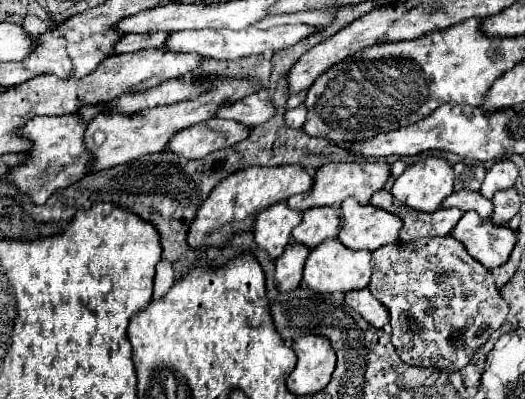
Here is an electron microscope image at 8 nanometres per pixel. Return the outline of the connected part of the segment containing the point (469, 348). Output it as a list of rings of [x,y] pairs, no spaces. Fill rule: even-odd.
[[[454,237],[416,239],[410,243],[392,243],[372,253],[372,281],[370,293],[388,307],[392,325],[392,345],[402,361],[418,367],[438,369],[462,369],[470,363],[474,353],[488,341],[488,337],[504,323],[508,315],[508,303],[502,299],[492,273],[470,257],[460,241]]]

